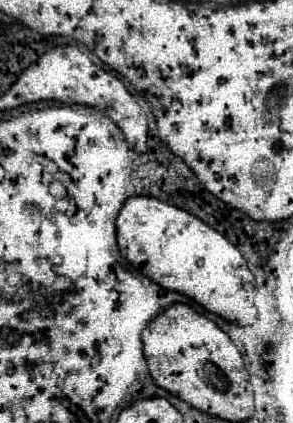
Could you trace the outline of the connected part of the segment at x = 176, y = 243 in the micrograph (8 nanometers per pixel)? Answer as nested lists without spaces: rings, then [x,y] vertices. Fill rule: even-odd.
[[[133,197],[117,219],[119,247],[125,257],[163,289],[191,297],[209,313],[229,323],[249,327],[259,321],[255,307],[255,275],[243,253],[219,231],[195,215],[155,197]]]

